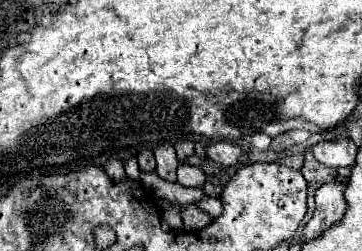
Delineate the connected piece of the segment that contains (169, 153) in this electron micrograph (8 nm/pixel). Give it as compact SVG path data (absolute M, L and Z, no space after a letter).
M157 147L155 149L155 159L157 159L157 175L165 181L177 181L177 157L173 147Z

